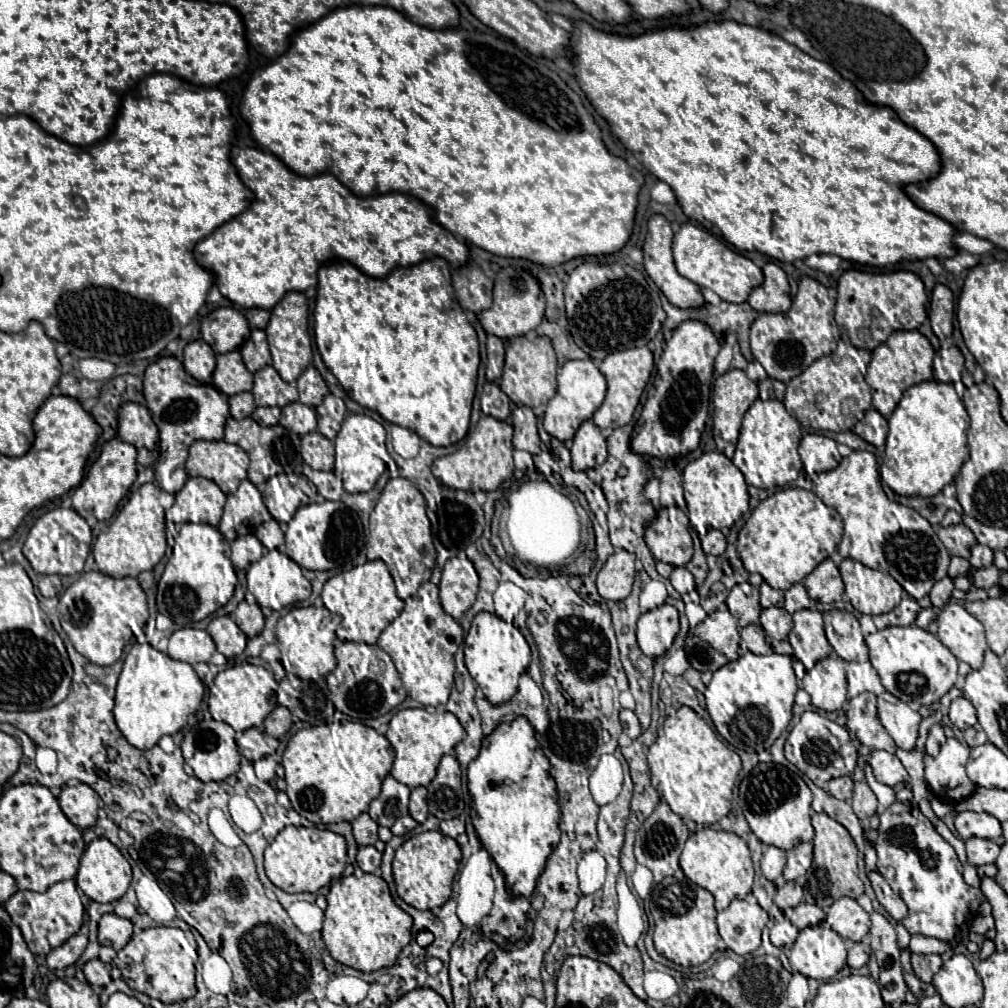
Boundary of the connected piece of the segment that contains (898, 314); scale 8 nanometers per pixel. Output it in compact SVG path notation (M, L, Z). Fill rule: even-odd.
M845 270L837 282L835 320L841 324L853 346L873 350L893 330L917 330L927 318L927 294L921 278L907 270L889 274L873 274L861 270Z

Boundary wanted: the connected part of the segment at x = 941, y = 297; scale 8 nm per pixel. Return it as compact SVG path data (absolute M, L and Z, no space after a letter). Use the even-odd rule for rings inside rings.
M937 284L930 299L928 317L932 331L940 340L944 340L953 332L953 294L947 286Z

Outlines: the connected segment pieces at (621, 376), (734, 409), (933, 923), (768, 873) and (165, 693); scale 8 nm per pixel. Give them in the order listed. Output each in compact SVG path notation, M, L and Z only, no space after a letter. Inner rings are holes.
M641 346L641 348L631 348L631 350L609 354L601 362L599 370L607 378L607 396L603 404L597 408L597 412L593 414L593 422L599 428L617 428L617 426L629 424L640 402L641 394L645 390L645 384L649 382L651 370L653 370L651 350L647 346Z
M729 370L713 386L713 438L717 450L733 458L741 418L757 398L757 382L751 382L743 370Z
M893 802L881 814L875 850L879 874L909 908L907 916L901 920L909 934L949 942L955 938L959 926L971 922L979 914L979 906L985 900L983 892L965 884L963 866L955 850L935 832L917 804Z
M767 846L763 858L761 858L761 870L765 874L767 880L775 880L777 876L781 876L785 866L785 850L775 848L775 846Z
M133 644L117 682L115 694L115 722L121 734L137 748L147 750L157 744L163 734L175 734L193 714L205 694L205 686L197 672L187 664L169 658L151 644Z

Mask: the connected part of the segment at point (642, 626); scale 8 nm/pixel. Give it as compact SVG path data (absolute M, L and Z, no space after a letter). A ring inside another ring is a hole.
M663 604L653 608L637 620L637 642L645 656L657 658L661 656L671 644L675 634L679 632L679 612Z

